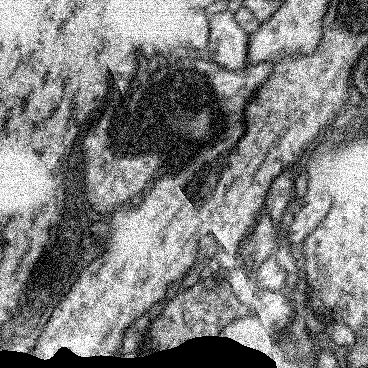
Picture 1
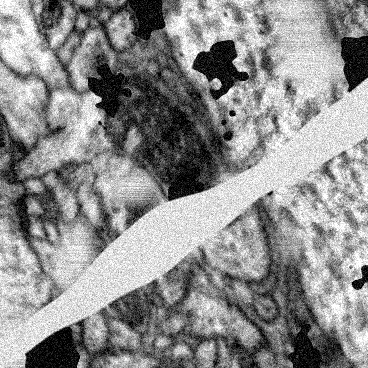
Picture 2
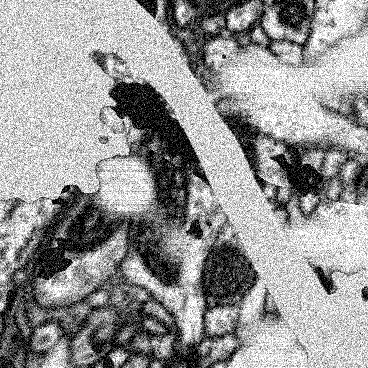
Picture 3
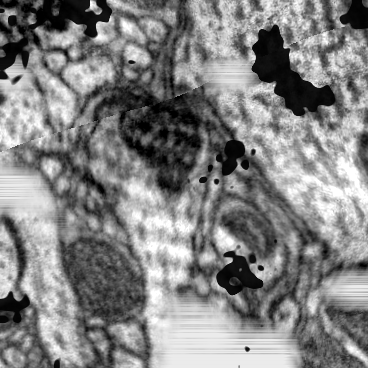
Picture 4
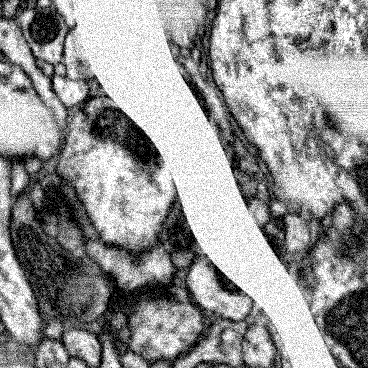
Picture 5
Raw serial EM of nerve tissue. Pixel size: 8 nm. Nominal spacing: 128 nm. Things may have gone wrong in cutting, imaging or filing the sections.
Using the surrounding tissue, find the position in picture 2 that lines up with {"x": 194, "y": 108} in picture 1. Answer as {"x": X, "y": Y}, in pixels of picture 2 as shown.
{"x": 137, "y": 114}

